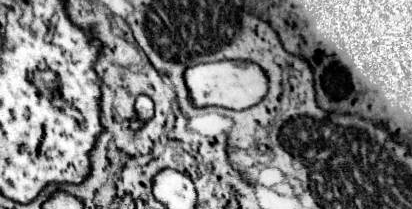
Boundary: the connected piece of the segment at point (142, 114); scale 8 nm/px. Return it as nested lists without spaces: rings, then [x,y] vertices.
[[[140,95],[136,99],[136,119],[144,125],[152,117],[154,117],[154,103],[152,103],[152,99],[148,99],[146,95]]]

